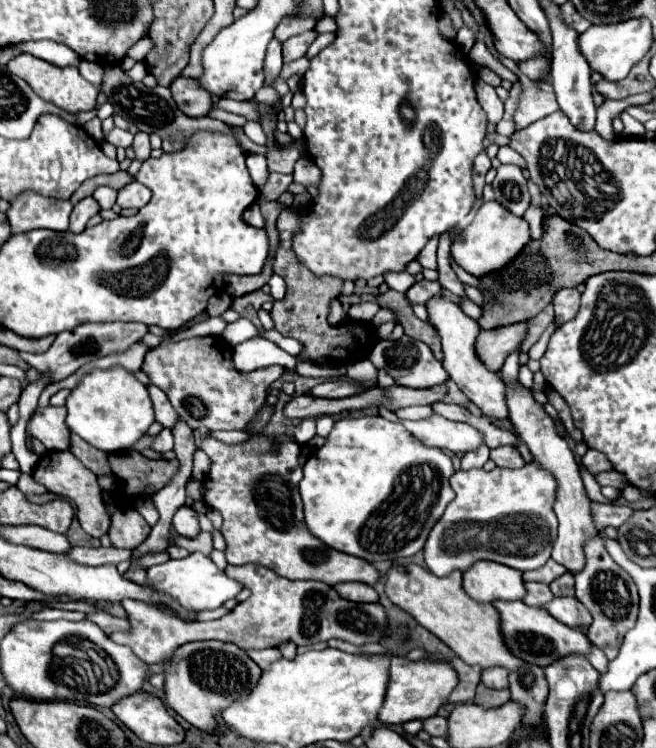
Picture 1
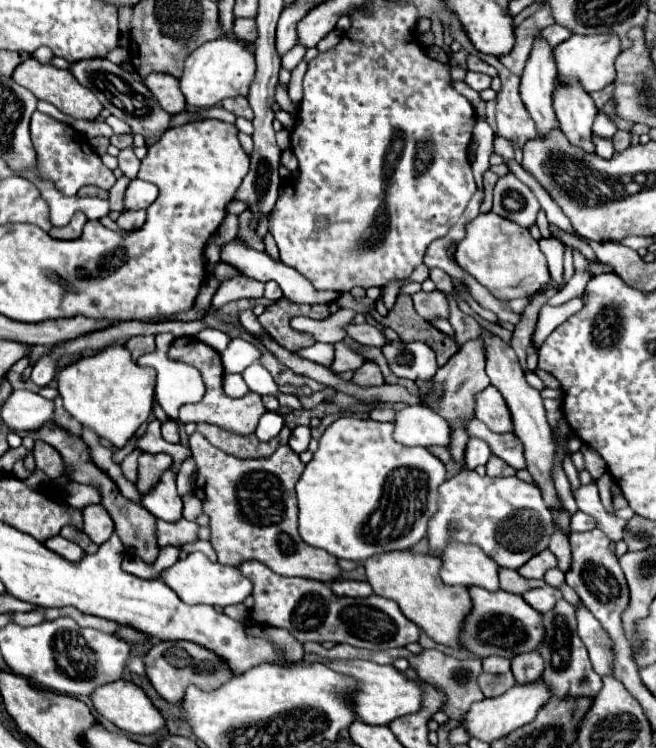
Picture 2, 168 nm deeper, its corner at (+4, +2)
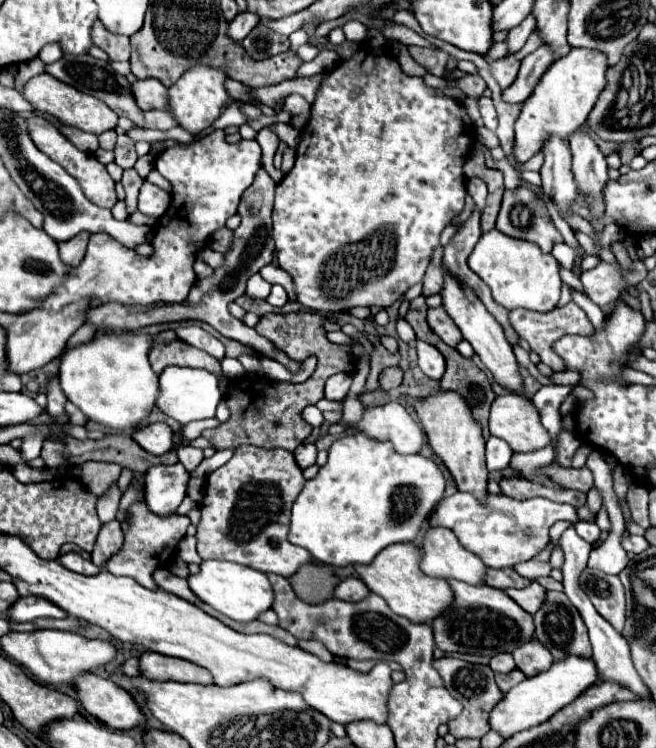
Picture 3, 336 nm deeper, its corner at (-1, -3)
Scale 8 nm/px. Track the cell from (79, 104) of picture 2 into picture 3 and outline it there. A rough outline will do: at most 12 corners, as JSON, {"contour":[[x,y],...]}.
{"contour":[[51,74],[23,90],[41,112],[83,132],[113,130],[105,102],[73,90]]}

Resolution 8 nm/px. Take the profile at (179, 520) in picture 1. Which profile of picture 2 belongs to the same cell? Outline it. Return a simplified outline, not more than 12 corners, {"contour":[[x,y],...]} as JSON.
{"contour":[[170,467],[142,505],[158,519],[178,521],[182,499]]}

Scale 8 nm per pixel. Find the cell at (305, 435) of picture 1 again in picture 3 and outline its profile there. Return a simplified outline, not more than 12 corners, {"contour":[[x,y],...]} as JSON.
{"contour":[[299,444],[295,460],[301,468],[315,464],[315,444]]}

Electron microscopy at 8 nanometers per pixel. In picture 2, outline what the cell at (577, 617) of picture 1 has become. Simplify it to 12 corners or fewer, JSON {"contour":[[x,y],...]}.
{"contour":[[544,585],[522,593],[536,611],[552,609],[562,599],[560,589]]}

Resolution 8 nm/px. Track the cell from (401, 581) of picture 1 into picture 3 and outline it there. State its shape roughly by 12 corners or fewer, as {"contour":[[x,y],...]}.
{"contour":[[391,546],[355,566],[395,614],[431,624],[453,604],[421,550]]}

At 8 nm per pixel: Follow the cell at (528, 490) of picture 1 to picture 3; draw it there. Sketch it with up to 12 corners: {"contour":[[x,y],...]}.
{"contour":[[455,492],[429,524],[453,530],[489,568],[547,546],[571,504]]}

